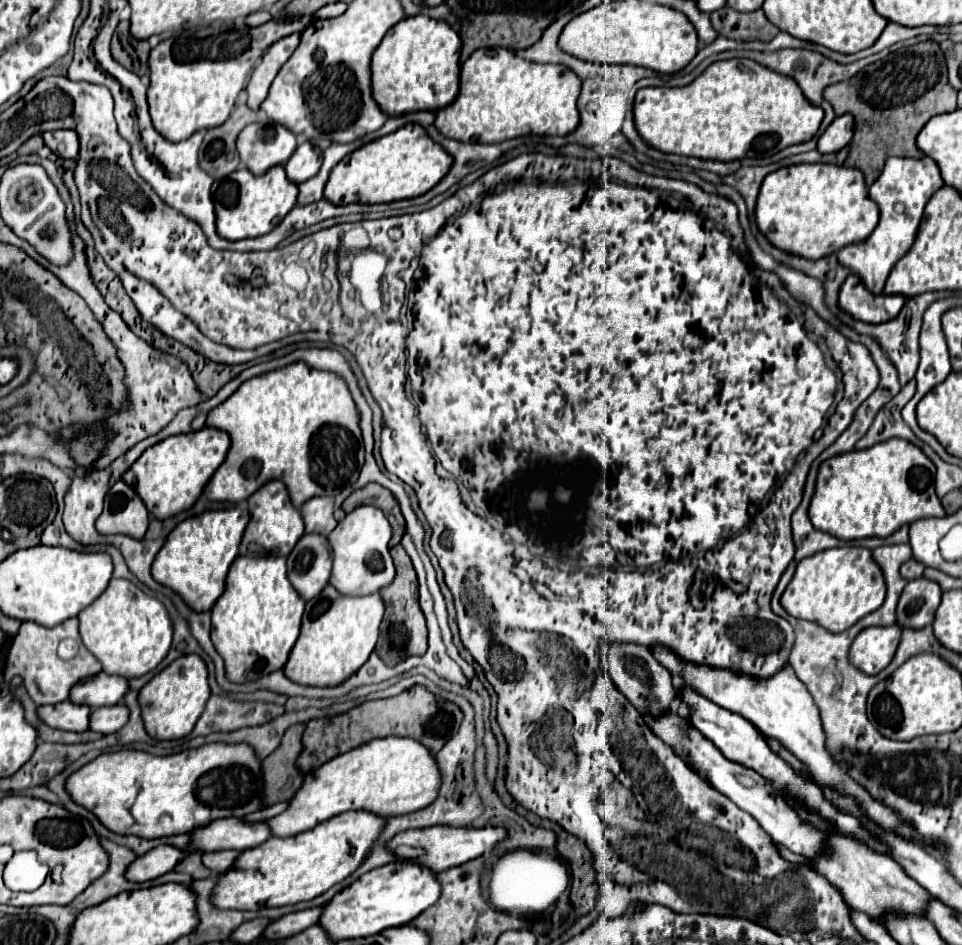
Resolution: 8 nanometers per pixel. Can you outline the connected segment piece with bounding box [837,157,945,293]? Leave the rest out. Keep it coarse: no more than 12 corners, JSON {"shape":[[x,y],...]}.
{"shape":[[889,157],[869,187],[879,223],[837,253],[881,293],[945,183],[931,157]]}

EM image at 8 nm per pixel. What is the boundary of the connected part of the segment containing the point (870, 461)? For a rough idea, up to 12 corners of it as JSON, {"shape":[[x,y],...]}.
{"shape":[[891,439],[821,463],[809,505],[837,539],[943,517],[935,465]]}

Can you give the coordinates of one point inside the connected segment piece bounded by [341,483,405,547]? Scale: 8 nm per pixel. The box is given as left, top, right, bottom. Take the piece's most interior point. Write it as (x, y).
(372, 494)

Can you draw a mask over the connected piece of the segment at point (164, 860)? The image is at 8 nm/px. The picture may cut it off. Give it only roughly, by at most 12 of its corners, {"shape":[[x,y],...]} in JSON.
{"shape":[[159,845],[135,859],[127,879],[137,883],[173,871],[185,853]]}

